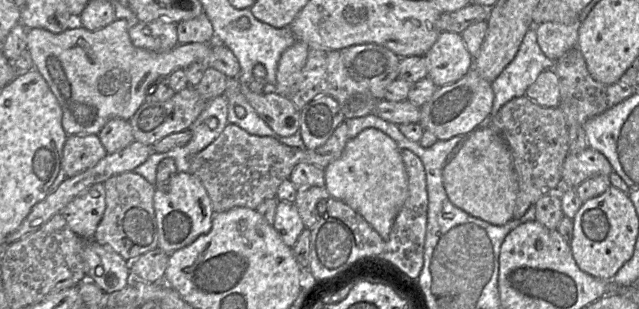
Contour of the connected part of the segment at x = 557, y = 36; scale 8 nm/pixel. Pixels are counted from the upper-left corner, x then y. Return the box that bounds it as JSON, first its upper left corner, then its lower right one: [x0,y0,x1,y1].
[535,22,578,61]

